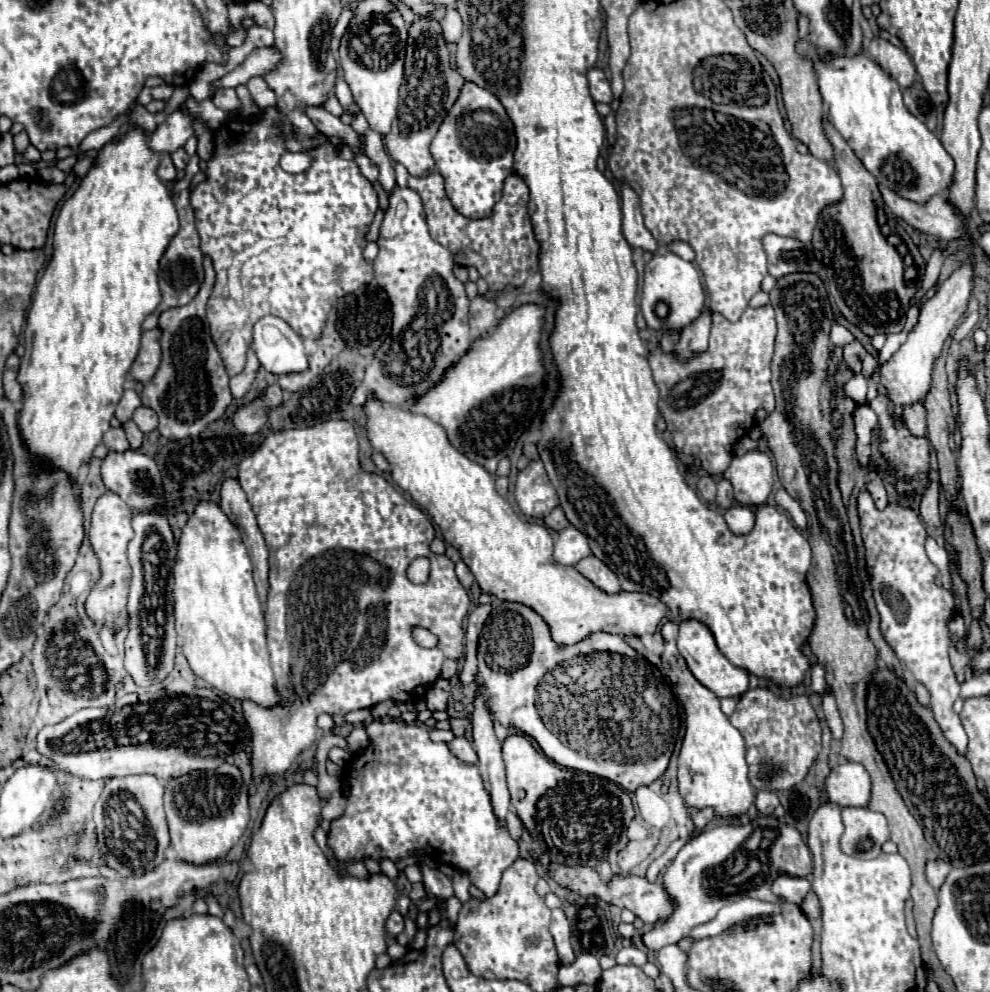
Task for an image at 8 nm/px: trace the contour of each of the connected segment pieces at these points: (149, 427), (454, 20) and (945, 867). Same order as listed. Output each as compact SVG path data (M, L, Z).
M139 406L135 412L133 412L133 422L139 426L141 432L153 432L157 428L157 416L155 412L151 412L151 408L147 406Z
M447 8L447 14L439 20L439 24L443 28L443 38L447 42L457 42L461 38L463 24L461 24L461 16L455 8Z
M929 860L927 862L927 880L929 880L929 884L935 888L935 890L939 890L941 888L941 884L943 884L943 880L947 878L947 872L951 872L951 864L947 864L947 862L943 862L943 860Z

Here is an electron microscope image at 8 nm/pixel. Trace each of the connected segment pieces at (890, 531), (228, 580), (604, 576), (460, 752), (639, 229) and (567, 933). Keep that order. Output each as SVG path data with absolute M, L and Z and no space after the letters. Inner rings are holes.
M861 490L859 500L857 500L857 510L859 510L859 520L861 520L865 566L867 566L869 578L871 578L875 604L877 604L877 610L881 614L881 634L883 634L885 642L893 648L897 658L913 672L915 680L921 682L929 690L929 694L931 694L929 708L933 710L935 722L943 730L945 738L957 748L957 752L965 756L965 752L967 752L967 734L961 726L959 716L953 712L953 702L959 698L959 680L953 672L953 666L951 666L949 654L947 654L949 638L951 638L949 630L947 630L947 620L955 614L955 598L953 598L951 590L947 590L943 586L937 586L937 582L935 582L939 570L927 558L925 548L923 548L923 542L925 542L925 536L927 536L925 526L923 526L919 514L907 504L891 502L883 510L877 510L875 502L873 502L873 498L867 490Z
M199 502L193 510L193 514L189 516L187 524L183 526L181 530L181 538L177 542L177 558L175 558L175 572L173 572L173 578L175 578L175 596L173 596L173 610L175 610L175 630L179 634L179 646L193 670L195 676L203 678L205 682L209 682L213 688L229 694L231 698L237 698L237 700L243 700L243 698L249 698L261 706L273 706L273 704L279 704L283 702L285 698L275 690L275 678L273 678L273 670L271 670L271 664L269 664L269 648L267 648L267 640L265 640L265 618L263 618L263 604L257 596L257 590L255 590L255 582L253 582L253 566L251 566L251 558L247 554L247 548L243 544L243 538L241 538L241 532L239 528L227 518L227 514L221 510L221 506L217 502Z
M587 556L587 558L583 558L575 568L577 568L591 584L595 584L599 590L603 590L603 592L607 592L607 594L619 594L619 592L621 592L619 578L617 578L615 572L611 572L599 558Z
M455 738L451 744L449 744L451 752L455 756L475 756L475 750L471 746L471 742L467 738Z
M621 184L621 200L625 204L625 218L623 218L623 236L633 248L641 248L645 252L655 254L659 244L651 236L651 232L643 224L643 216L639 212L639 202L635 192L627 186Z
M561 908L553 910L553 918L551 918L551 934L555 938L555 946L557 946L557 954L561 964L571 964L575 960L573 948L571 947L571 923L567 920Z

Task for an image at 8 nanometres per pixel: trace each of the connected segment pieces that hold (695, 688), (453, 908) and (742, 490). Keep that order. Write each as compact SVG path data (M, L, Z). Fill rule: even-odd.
M671 620L665 622L661 636L665 640L661 654L665 676L671 680L685 708L685 736L679 752L679 792L685 802L697 810L713 806L721 816L741 816L755 800L755 788L747 778L743 736L721 712L719 698L691 674L683 656L677 652L677 624Z
M451 898L451 900L446 901L445 918L451 923L453 928L456 924L461 906L462 904L457 898Z
M759 450L735 456L723 478L733 484L733 494L739 504L761 506L773 488L771 458Z

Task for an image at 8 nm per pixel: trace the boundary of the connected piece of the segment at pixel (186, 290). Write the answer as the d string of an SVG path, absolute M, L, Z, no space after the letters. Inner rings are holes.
M179 180L177 182L177 210L179 210L179 232L171 240L169 248L165 250L161 258L161 268L159 268L159 286L163 292L163 304L157 306L155 314L161 314L163 310L175 308L175 306L185 306L195 298L203 284L203 254L199 250L199 234L195 230L195 216L193 208L189 204L189 188L191 180Z

